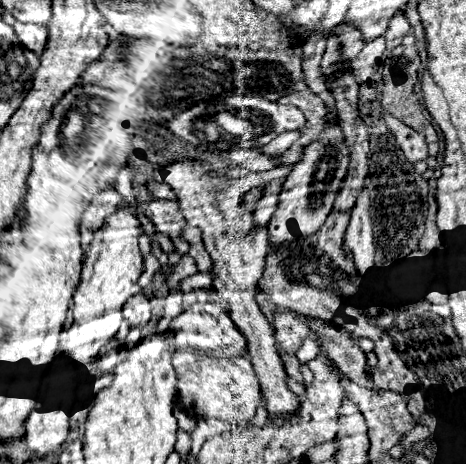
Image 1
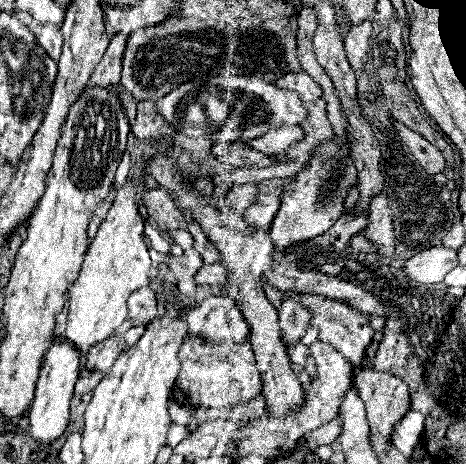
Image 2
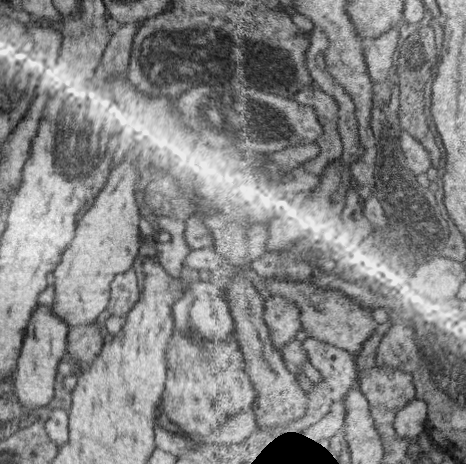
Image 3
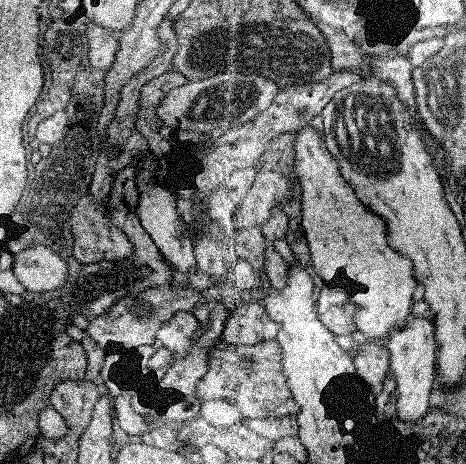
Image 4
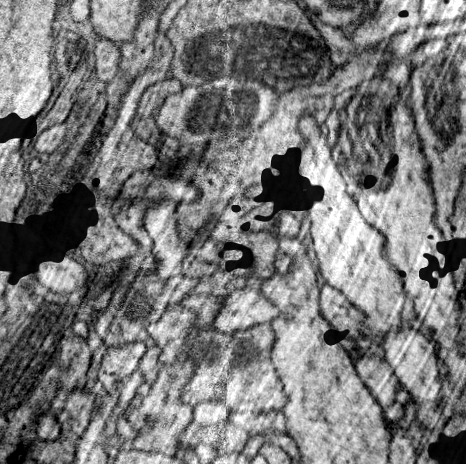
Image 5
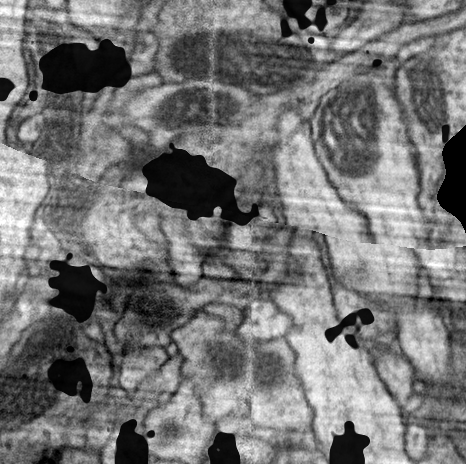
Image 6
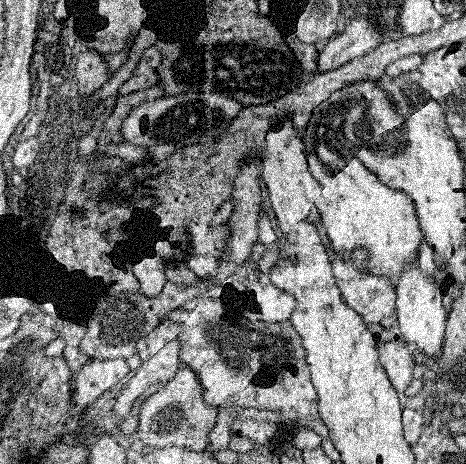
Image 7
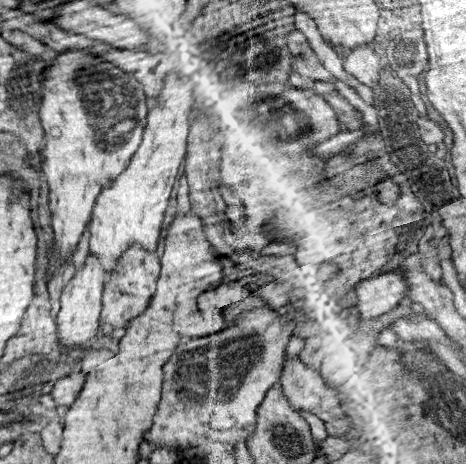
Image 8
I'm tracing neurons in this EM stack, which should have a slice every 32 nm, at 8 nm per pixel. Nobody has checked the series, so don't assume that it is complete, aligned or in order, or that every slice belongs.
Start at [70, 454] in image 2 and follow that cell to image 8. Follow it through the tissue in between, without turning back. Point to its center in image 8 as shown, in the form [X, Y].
[51, 434]

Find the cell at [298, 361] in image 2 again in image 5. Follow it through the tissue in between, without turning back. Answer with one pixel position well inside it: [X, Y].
[150, 366]

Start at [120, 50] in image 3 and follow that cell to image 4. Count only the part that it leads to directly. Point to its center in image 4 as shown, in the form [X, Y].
[344, 53]

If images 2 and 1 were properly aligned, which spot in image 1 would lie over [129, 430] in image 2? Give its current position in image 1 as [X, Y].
[135, 437]

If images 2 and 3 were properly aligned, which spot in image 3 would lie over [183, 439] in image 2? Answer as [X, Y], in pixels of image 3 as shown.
[169, 463]

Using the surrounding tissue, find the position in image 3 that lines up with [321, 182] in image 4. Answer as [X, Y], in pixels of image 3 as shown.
[122, 188]

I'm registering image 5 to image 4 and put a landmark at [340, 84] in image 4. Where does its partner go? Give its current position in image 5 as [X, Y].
[342, 88]

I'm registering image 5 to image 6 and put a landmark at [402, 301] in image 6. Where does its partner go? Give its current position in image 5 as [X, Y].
[387, 313]

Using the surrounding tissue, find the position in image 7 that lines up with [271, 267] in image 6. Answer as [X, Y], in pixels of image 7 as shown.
[269, 252]

